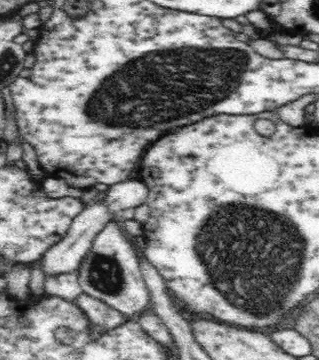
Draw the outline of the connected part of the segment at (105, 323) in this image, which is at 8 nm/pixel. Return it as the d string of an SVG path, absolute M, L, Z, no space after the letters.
M86 293L80 294L73 303L85 315L91 334L98 335L104 331L114 330L125 321L119 311L111 309L107 303L90 297Z

